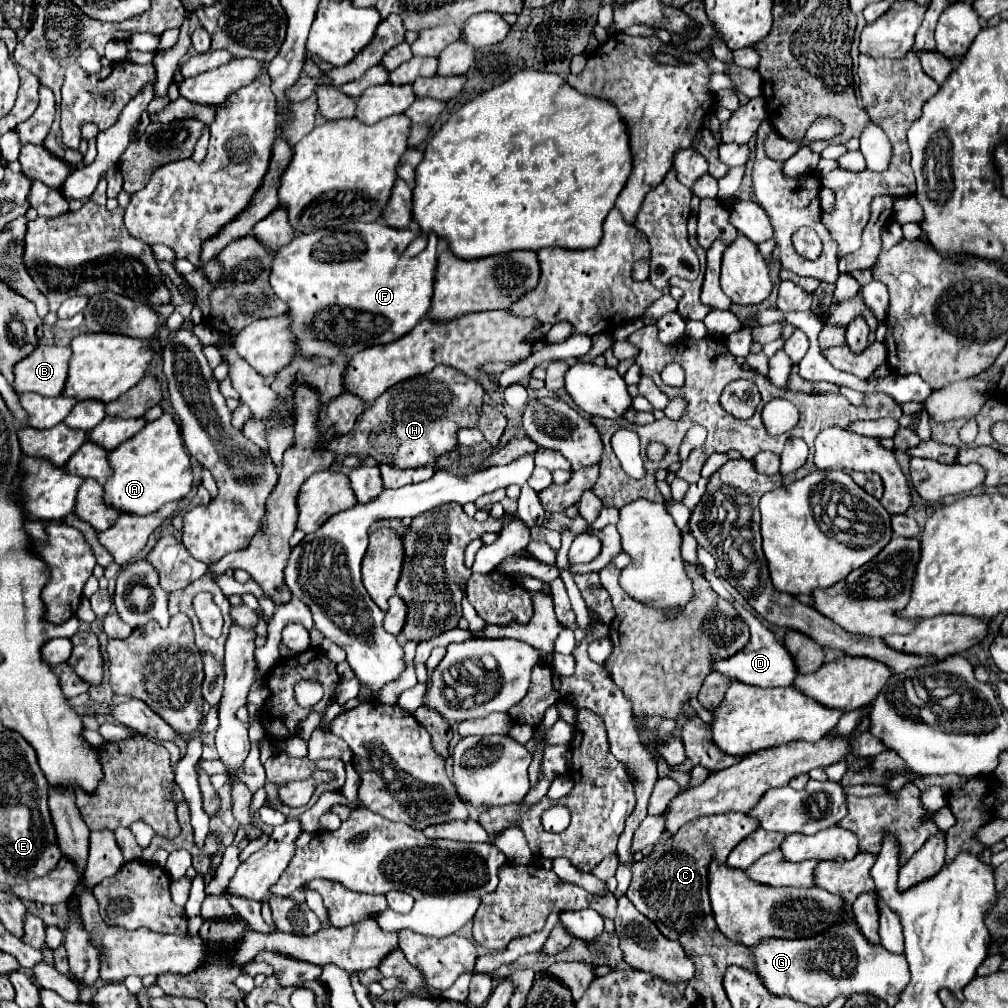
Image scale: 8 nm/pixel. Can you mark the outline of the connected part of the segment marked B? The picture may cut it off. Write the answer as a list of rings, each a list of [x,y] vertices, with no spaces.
[[[38,346],[28,358],[14,366],[14,390],[36,392],[42,396],[60,396],[68,378],[68,362],[72,350],[68,346]]]

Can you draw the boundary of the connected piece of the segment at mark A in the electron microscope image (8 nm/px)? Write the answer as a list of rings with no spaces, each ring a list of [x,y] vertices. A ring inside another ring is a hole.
[[[164,412],[158,420],[148,422],[138,434],[134,434],[134,438],[108,452],[108,460],[114,468],[114,474],[104,484],[104,500],[106,504],[120,508],[122,512],[144,516],[158,510],[166,502],[184,498],[192,490],[194,474],[190,456],[186,454],[180,426],[168,412]]]

